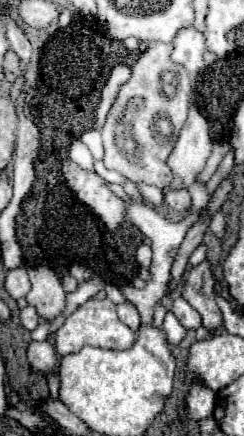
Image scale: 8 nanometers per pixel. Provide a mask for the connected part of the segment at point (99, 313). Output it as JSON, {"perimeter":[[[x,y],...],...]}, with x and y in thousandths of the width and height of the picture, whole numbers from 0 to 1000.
{"perimeter":[[[369,683],[303,720],[270,729],[270,739],[230,757],[221,771],[221,794],[246,817],[320,807],[352,789],[402,798],[451,798],[451,803],[525,803],[533,794],[549,794],[549,784],[557,784],[557,761],[492,739],[475,720],[475,697],[443,683]]]}

